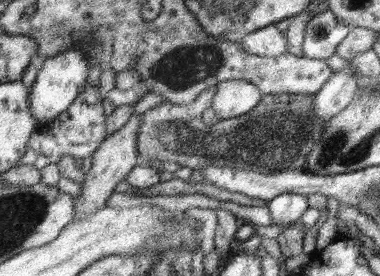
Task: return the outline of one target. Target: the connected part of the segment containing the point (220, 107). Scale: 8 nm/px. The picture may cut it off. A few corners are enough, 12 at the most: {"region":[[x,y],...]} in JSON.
{"region":[[226,80],[212,108],[222,120],[246,115],[263,100],[251,81]]}

